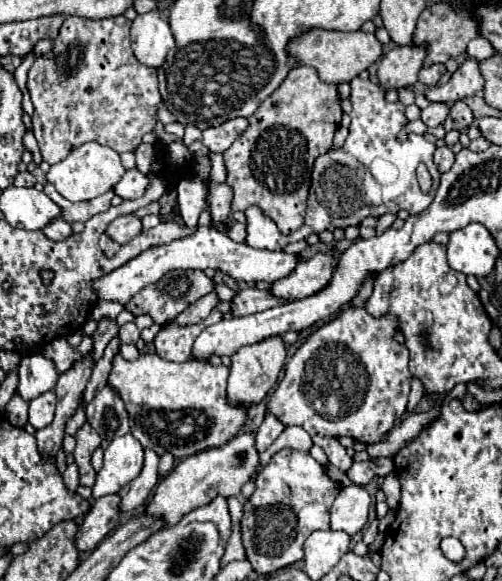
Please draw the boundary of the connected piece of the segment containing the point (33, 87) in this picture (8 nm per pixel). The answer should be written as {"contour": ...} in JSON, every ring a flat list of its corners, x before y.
{"contour":[[67,17,63,27,55,39,55,45,49,55,37,57,31,71,27,89,35,107,33,113,33,133,39,143,39,151,43,161,49,165,59,163,69,155,71,149,87,143,97,141,115,149,117,153,135,151,141,143,141,137,155,129,157,123,157,109,163,103,159,95,157,71,141,65,131,51,129,45,129,27,131,21,125,17,109,17,109,19,83,19,83,17]]}

